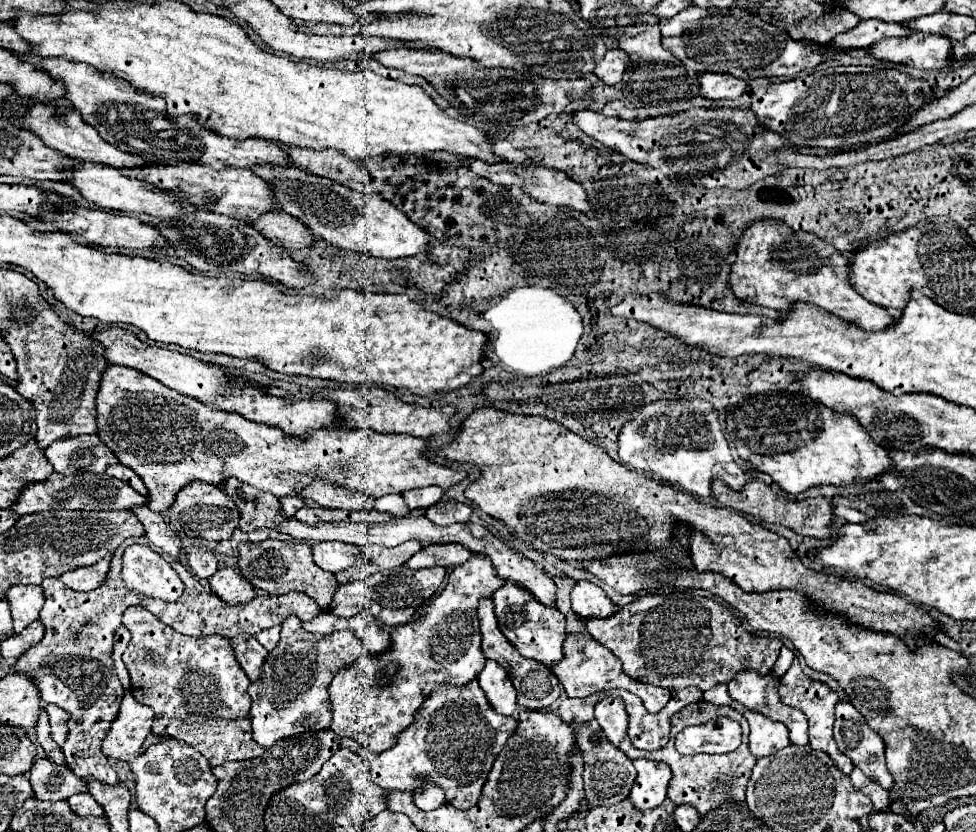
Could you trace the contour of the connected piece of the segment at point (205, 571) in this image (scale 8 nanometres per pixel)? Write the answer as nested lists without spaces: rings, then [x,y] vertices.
[[[191,548],[187,552],[187,564],[191,566],[191,570],[197,578],[209,578],[211,574],[217,572],[217,556],[209,550]]]

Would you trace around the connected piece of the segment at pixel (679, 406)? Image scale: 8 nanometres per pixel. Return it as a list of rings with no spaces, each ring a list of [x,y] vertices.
[[[657,400],[647,404],[637,418],[627,422],[619,434],[619,460],[635,470],[651,474],[677,490],[691,492],[697,498],[711,498],[713,480],[723,480],[733,490],[743,490],[747,484],[745,470],[733,460],[727,440],[721,432],[715,408],[707,400]]]

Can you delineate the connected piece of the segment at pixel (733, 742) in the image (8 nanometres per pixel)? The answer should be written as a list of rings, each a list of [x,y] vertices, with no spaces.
[[[717,718],[707,724],[687,726],[677,734],[675,748],[684,755],[724,754],[734,751],[741,742],[739,723],[729,718]]]

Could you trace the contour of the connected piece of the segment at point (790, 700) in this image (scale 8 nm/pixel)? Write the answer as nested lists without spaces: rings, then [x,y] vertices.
[[[795,658],[791,668],[785,672],[785,676],[781,678],[781,684],[779,684],[779,696],[781,696],[781,702],[787,704],[787,706],[793,706],[793,708],[799,708],[807,720],[809,720],[809,746],[813,750],[825,750],[835,762],[837,766],[845,772],[845,774],[851,774],[853,772],[853,762],[843,754],[839,752],[835,740],[833,740],[833,722],[835,722],[835,714],[833,714],[833,708],[837,704],[837,692],[831,690],[827,684],[823,682],[817,682],[817,680],[811,680],[803,674],[803,670],[799,668],[799,660]]]

